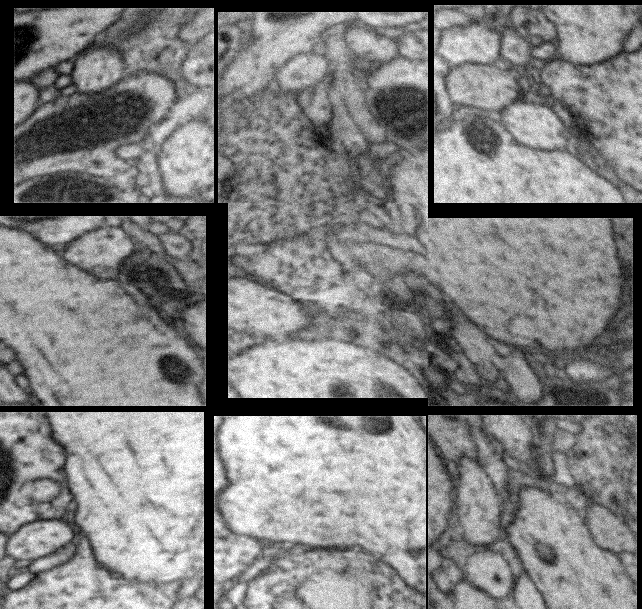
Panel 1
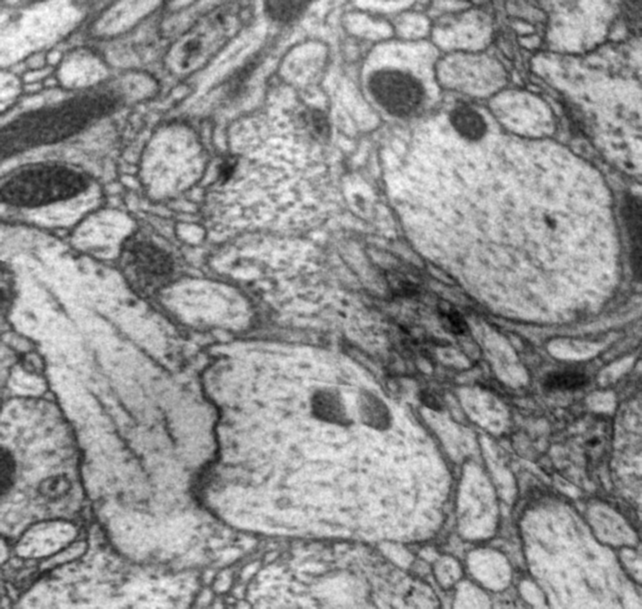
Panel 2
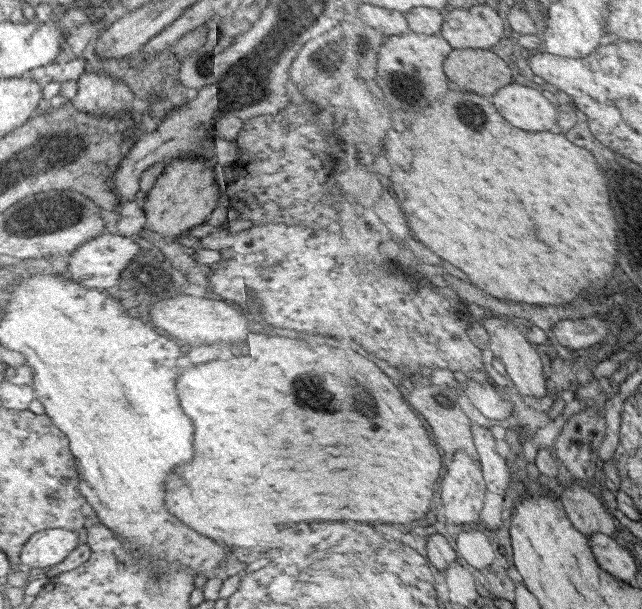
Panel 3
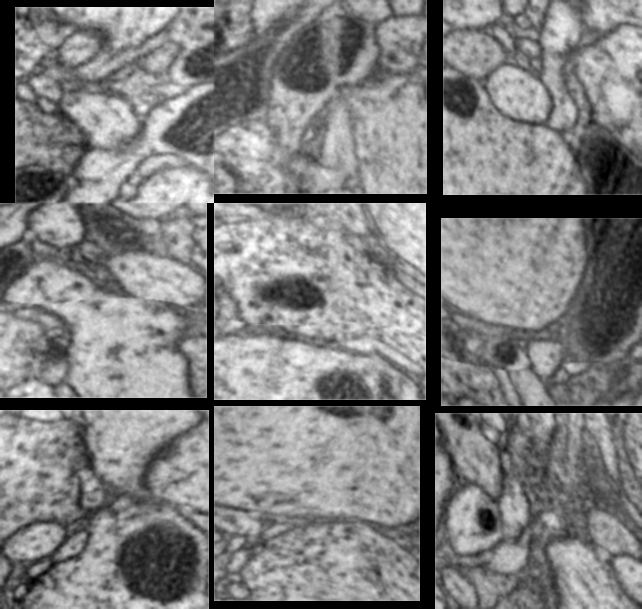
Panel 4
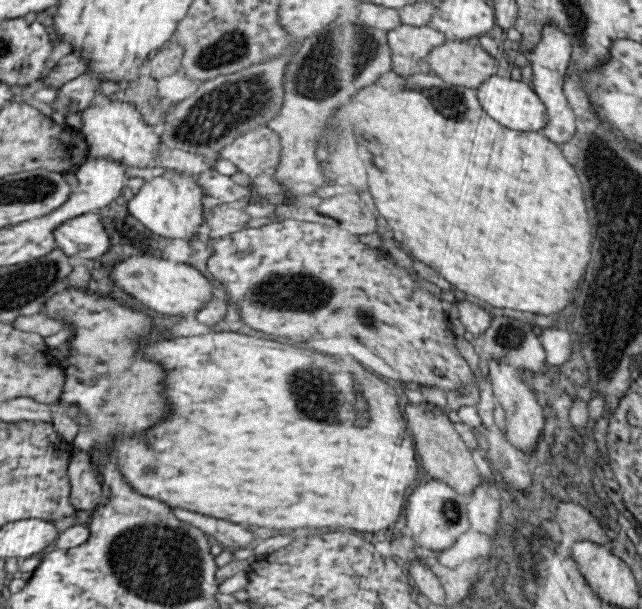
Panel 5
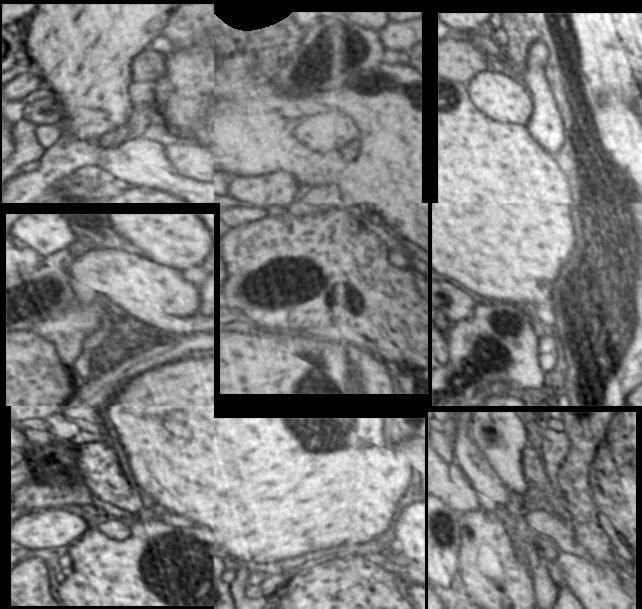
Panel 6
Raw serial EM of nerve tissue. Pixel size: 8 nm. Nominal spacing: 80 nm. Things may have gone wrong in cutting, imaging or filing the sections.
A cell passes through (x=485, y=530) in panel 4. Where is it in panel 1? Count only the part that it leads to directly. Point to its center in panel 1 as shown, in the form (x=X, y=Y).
(x=480, y=507)

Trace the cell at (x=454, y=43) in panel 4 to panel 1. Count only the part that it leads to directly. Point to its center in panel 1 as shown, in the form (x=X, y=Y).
(x=493, y=88)

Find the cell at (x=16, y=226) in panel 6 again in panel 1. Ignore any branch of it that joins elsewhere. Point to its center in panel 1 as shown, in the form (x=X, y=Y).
(x=100, y=252)

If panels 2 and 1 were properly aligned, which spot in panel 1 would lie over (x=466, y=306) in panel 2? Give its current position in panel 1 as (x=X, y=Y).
(x=456, y=324)

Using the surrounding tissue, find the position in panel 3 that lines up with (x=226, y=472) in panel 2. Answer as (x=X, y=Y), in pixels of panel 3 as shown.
(x=207, y=484)

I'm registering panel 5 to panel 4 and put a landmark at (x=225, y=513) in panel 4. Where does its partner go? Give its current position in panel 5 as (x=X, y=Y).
(x=223, y=528)

